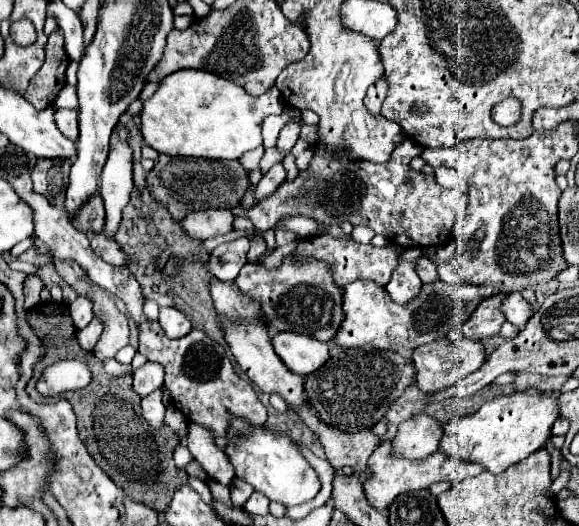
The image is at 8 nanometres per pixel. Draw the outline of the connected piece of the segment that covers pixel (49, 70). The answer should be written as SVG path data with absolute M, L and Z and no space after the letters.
M56 29L46 45L46 61L26 89L28 101L36 109L46 109L54 103L58 91L66 85L66 67L68 55L64 51L64 35Z

